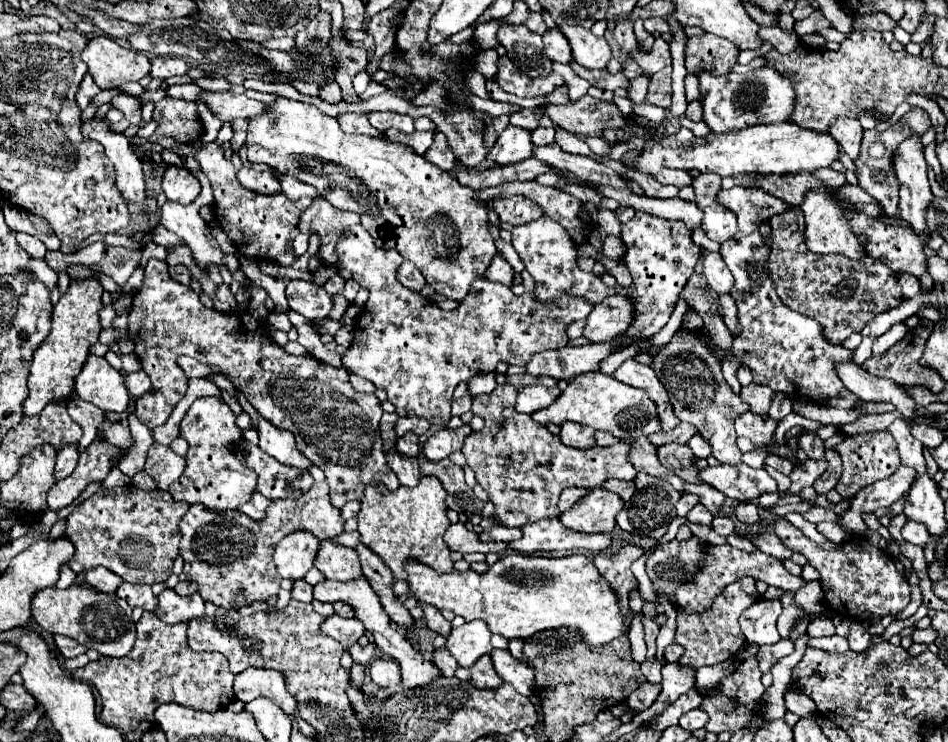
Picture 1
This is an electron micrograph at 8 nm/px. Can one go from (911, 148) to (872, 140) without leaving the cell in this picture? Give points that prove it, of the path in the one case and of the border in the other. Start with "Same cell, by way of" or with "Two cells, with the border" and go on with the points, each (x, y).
Two cells, with the border (899, 202), (900, 185), (892, 166), (892, 158), (894, 158), (894, 152), (898, 150), (900, 144), (906, 138), (910, 138), (913, 135), (921, 136)

